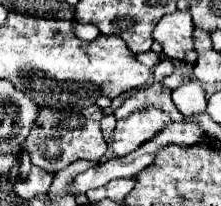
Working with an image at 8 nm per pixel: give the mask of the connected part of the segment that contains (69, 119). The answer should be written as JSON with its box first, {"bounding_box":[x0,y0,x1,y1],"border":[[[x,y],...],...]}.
{"bounding_box":[23,104,107,172],"border":[[[97,104],[87,106],[87,108],[79,108],[73,112],[39,108],[37,120],[33,122],[29,138],[23,144],[23,150],[29,152],[29,158],[35,166],[39,166],[47,172],[59,172],[79,158],[99,162],[107,152],[107,144],[103,140],[103,132],[99,126],[101,118],[103,118],[103,112]]]}

